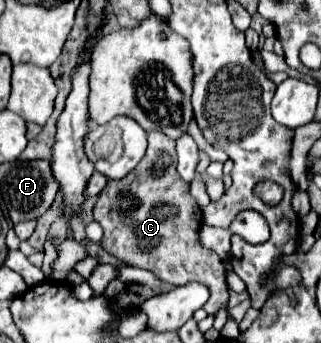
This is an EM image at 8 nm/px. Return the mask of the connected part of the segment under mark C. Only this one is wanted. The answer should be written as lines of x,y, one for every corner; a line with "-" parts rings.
149,132
145,158
131,174
125,176
125,180
109,180
93,208
95,220
105,230
101,246
109,254
125,260
129,266
153,272
167,284
205,284
211,298
203,309
208,314
215,314
229,300
223,264
215,252
199,244
197,232
201,226
201,208
195,198
191,198
187,182
179,178
175,168
175,142
161,132

